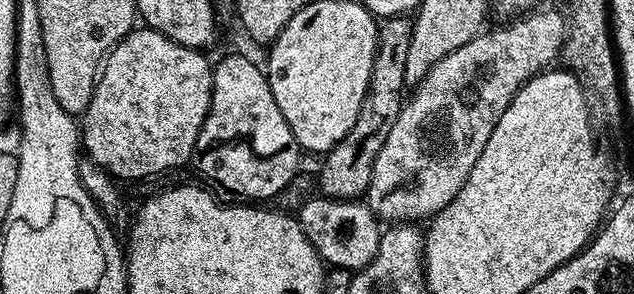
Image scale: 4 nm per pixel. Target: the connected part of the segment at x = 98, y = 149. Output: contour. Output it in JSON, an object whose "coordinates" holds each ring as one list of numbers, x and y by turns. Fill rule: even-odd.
{"coordinates":[[146,26,136,27,123,37,107,53,89,106,81,117,81,148,86,159,120,181,155,176,158,172,181,167,186,160,188,163,211,101,213,64,203,56,206,55,200,49,181,46]]}

